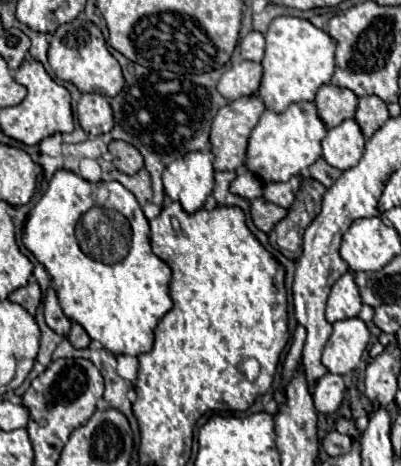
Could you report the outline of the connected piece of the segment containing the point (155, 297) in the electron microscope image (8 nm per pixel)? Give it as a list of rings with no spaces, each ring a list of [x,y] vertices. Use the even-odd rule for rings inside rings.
[[[58,170],[44,196],[30,210],[22,244],[48,270],[60,306],[68,320],[80,324],[92,340],[98,340],[112,354],[138,356],[152,348],[154,328],[172,308],[168,296],[170,268],[154,256],[150,248],[150,224],[136,202],[136,196],[118,182],[88,182],[70,170]],[[98,206],[120,210],[132,224],[132,246],[124,262],[104,266],[92,262],[80,246],[76,246],[74,228],[84,210]]]

